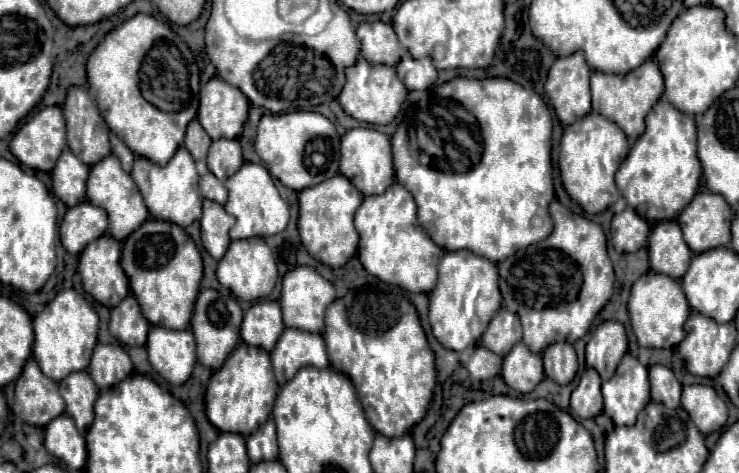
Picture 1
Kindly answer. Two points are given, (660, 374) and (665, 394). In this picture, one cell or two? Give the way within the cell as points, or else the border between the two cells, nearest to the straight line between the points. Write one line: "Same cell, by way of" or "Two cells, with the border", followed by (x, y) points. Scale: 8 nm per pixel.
Same cell, by way of (662, 390)

